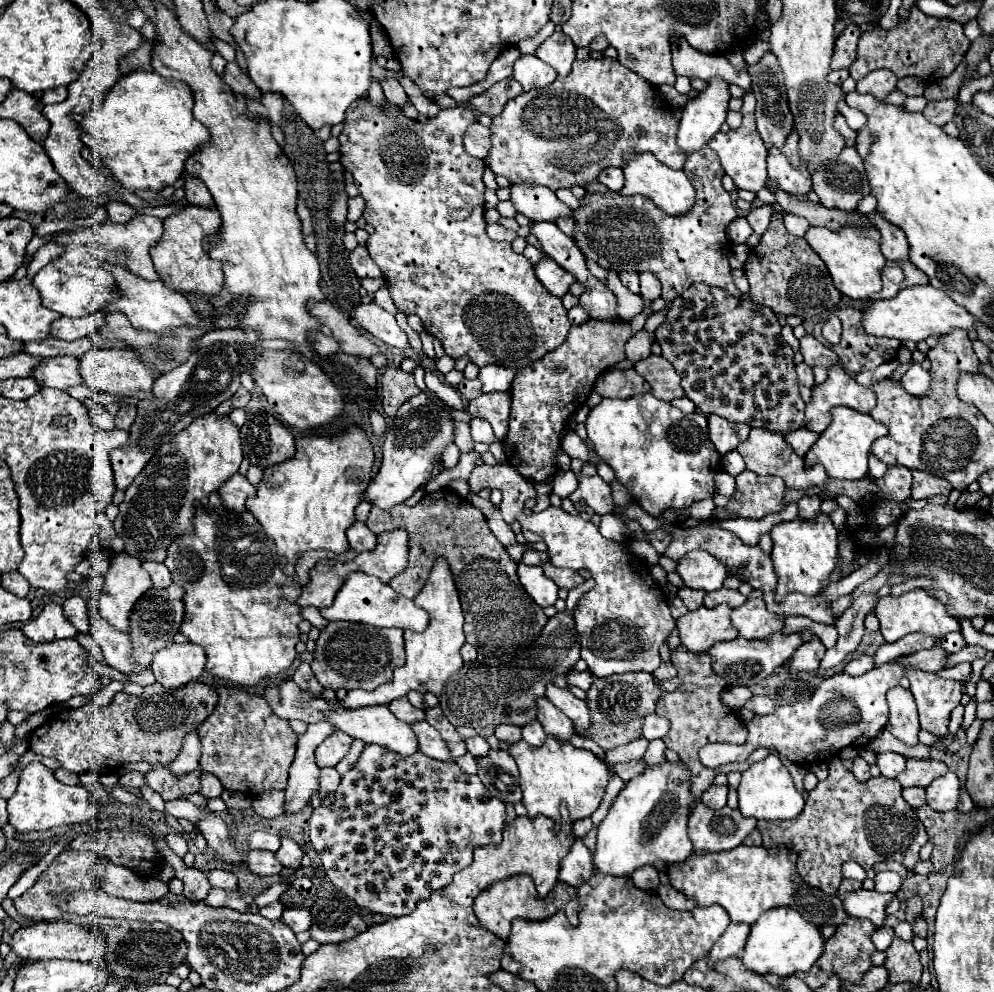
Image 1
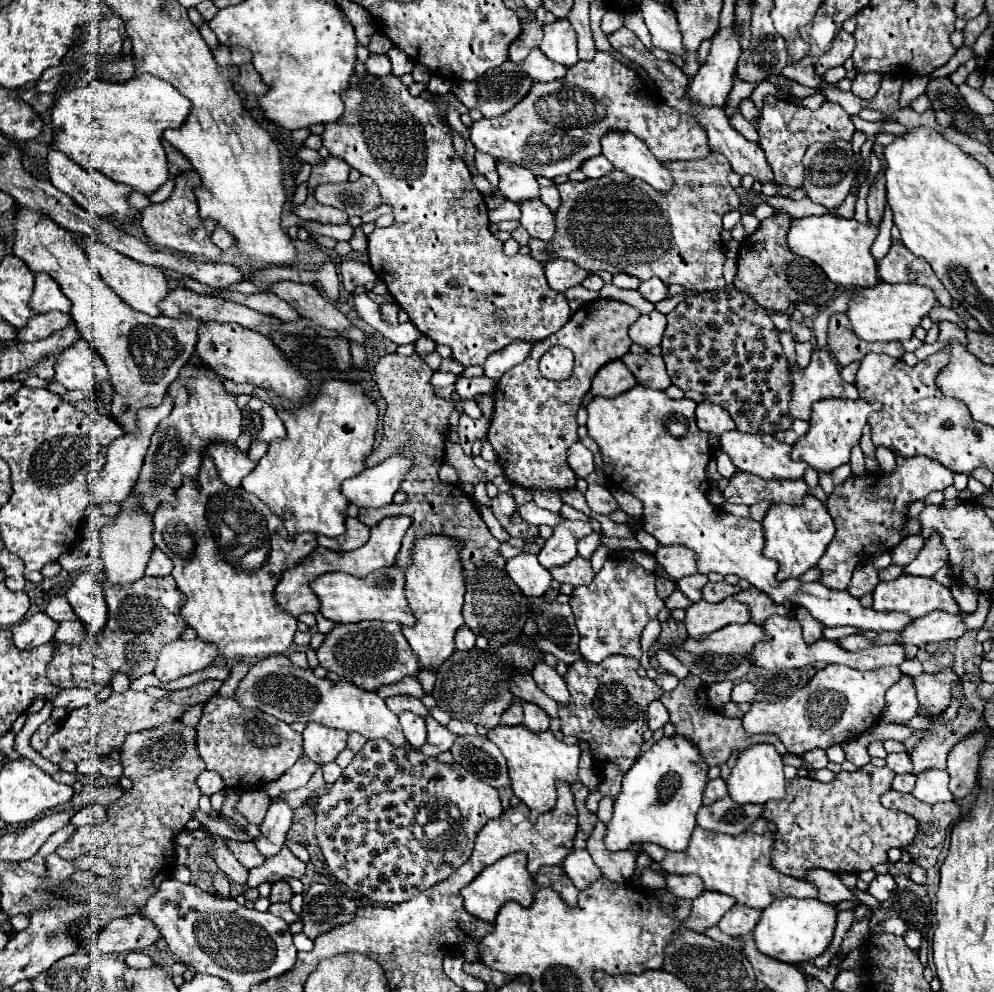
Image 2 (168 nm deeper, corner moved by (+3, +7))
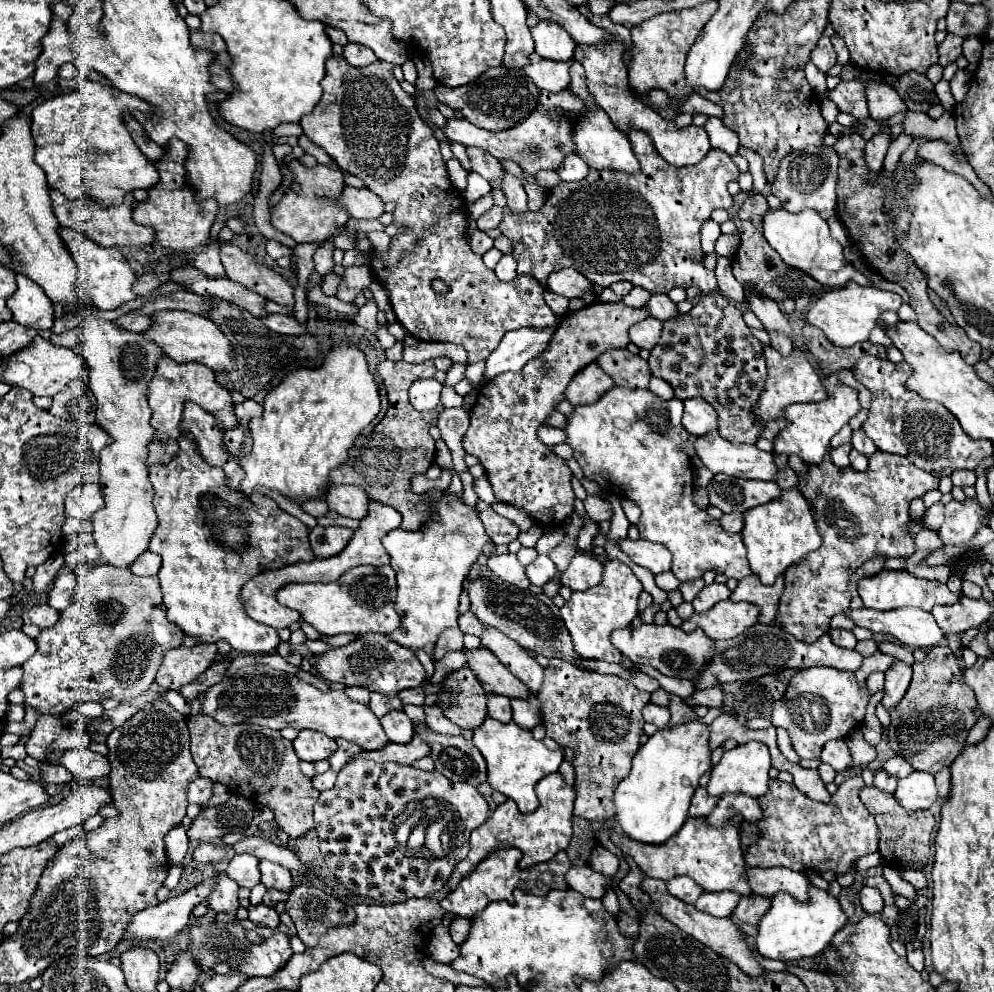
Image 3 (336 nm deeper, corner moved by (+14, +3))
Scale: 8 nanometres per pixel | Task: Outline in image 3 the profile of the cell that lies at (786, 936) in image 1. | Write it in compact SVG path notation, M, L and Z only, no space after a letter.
M818 887L810 889L810 901L800 903L796 897L790 897L790 893L776 893L772 899L770 911L762 917L758 925L758 937L756 947L758 951L768 959L780 959L780 961L794 961L804 957L814 957L824 951L824 947L832 941L834 933L840 931L846 925L848 917L840 907L840 901Z

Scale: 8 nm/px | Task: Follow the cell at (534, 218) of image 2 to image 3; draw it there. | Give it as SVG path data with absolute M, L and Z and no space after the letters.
M506 173L506 177L502 179L502 189L504 189L504 195L508 199L508 207L512 211L524 213L528 209L528 205L526 205L526 191L524 191L522 181L518 177Z

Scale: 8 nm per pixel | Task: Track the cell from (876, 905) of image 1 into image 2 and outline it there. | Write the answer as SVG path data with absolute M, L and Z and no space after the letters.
M813 869L807 875L807 881L815 883L819 887L819 895L817 899L829 905L837 905L841 901L855 901L855 893L851 889L847 889L837 873L829 873L825 869Z

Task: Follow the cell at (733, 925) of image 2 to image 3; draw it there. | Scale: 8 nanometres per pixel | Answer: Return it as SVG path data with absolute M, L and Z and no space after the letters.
M762 895L742 897L732 915L738 921L746 921L750 925L756 925L764 917L764 913L770 909L770 901L772 901L770 897L762 897Z

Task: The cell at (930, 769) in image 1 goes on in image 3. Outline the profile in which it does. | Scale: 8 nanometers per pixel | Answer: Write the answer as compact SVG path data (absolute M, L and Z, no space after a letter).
M936 645L922 663L914 663L914 677L906 697L890 709L890 727L886 731L890 749L904 757L916 771L938 773L950 767L964 749L968 731L978 721L978 703L974 691L962 681L962 671L948 645Z

